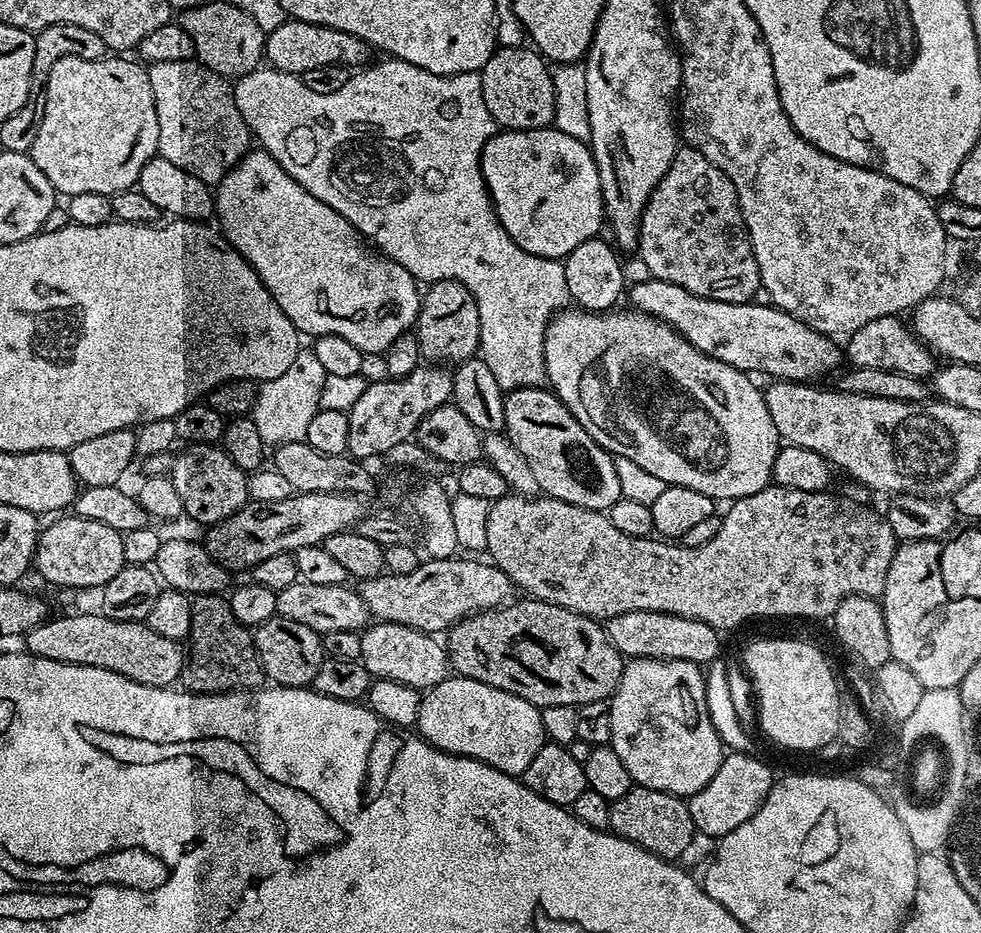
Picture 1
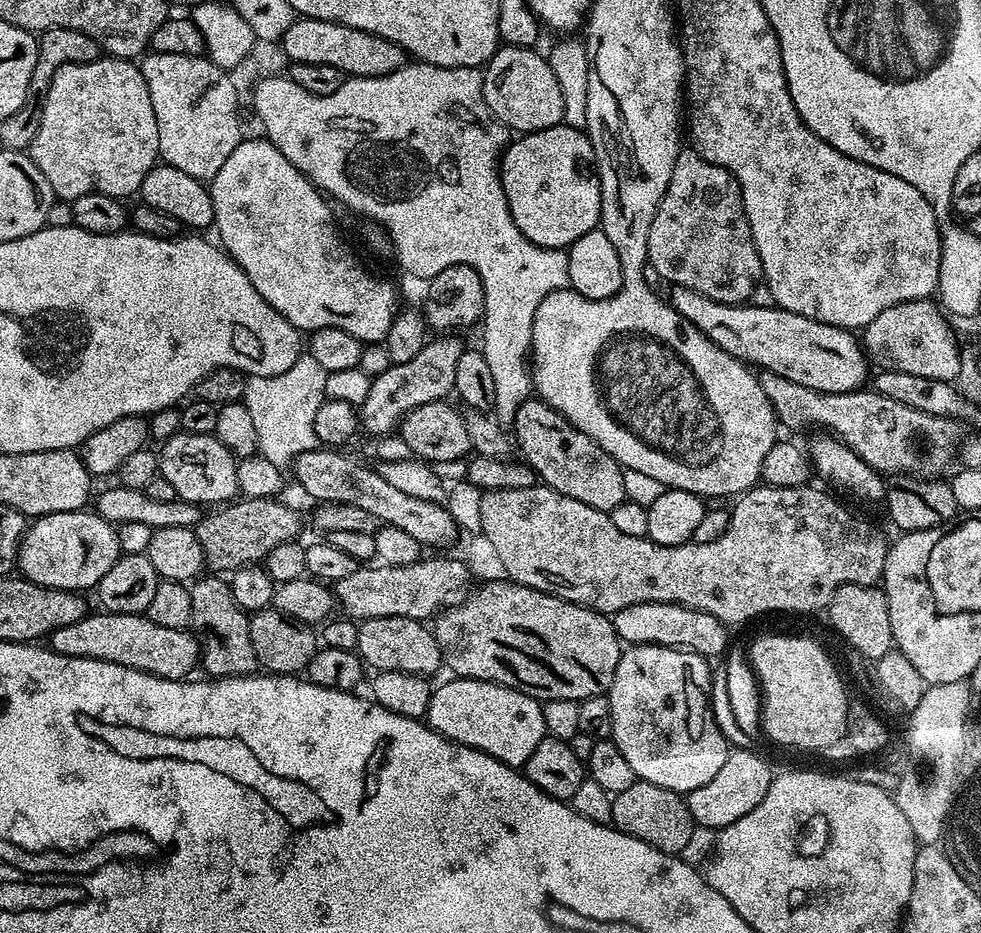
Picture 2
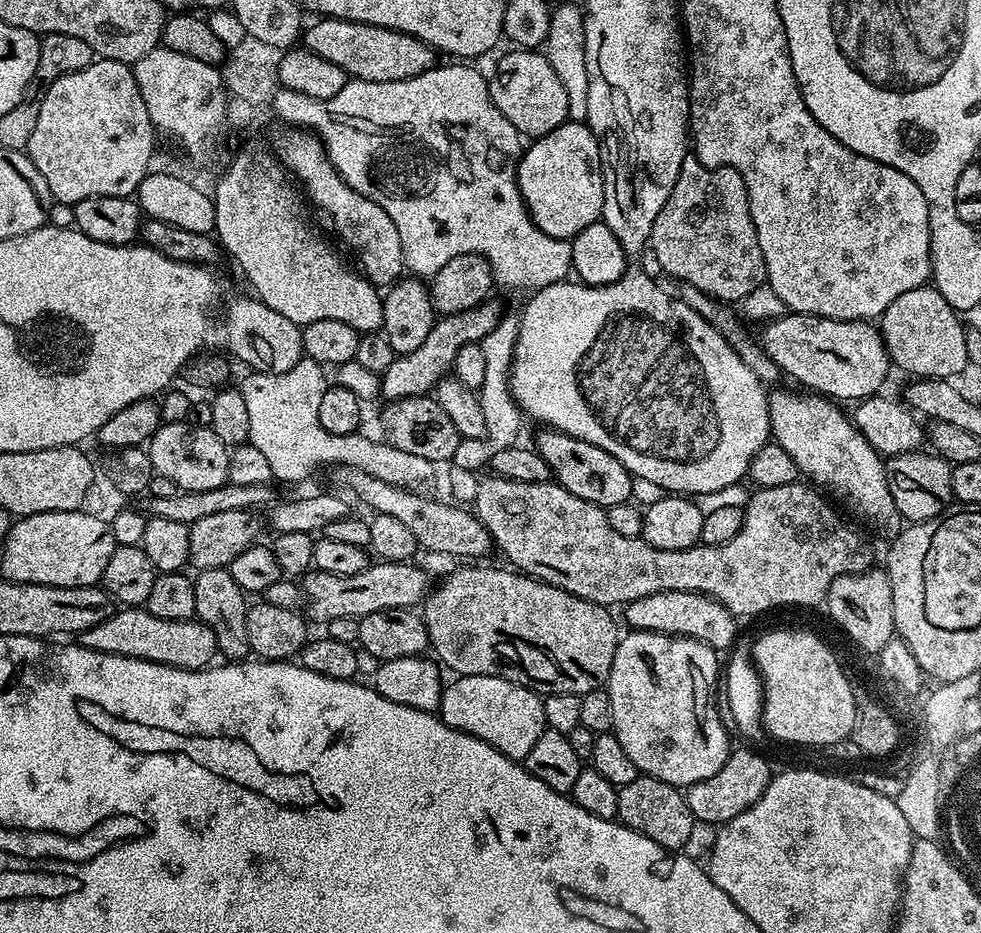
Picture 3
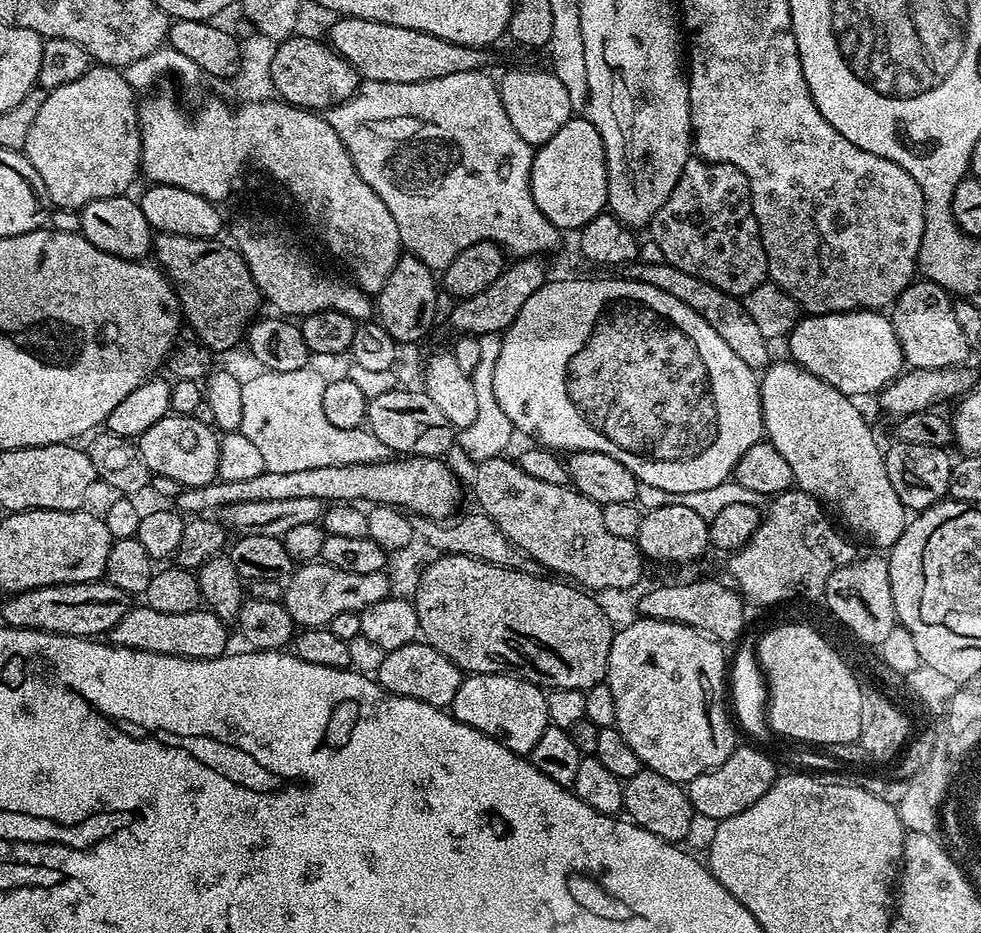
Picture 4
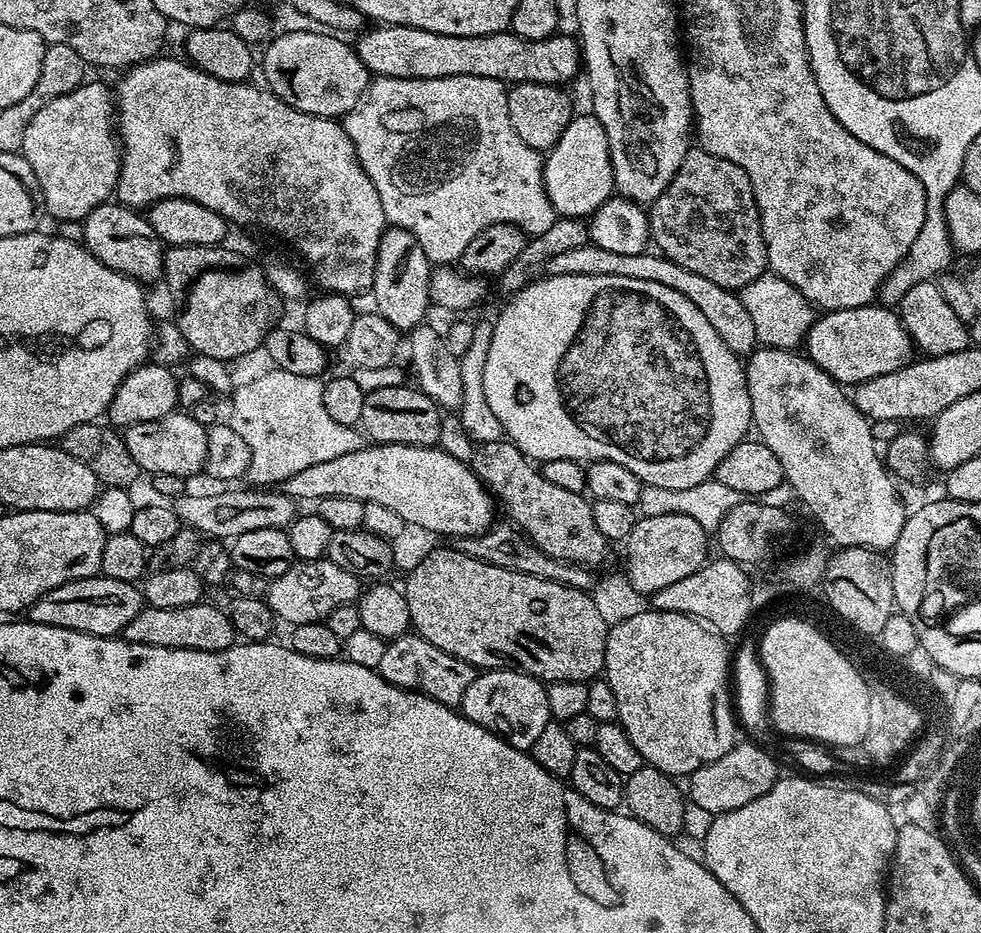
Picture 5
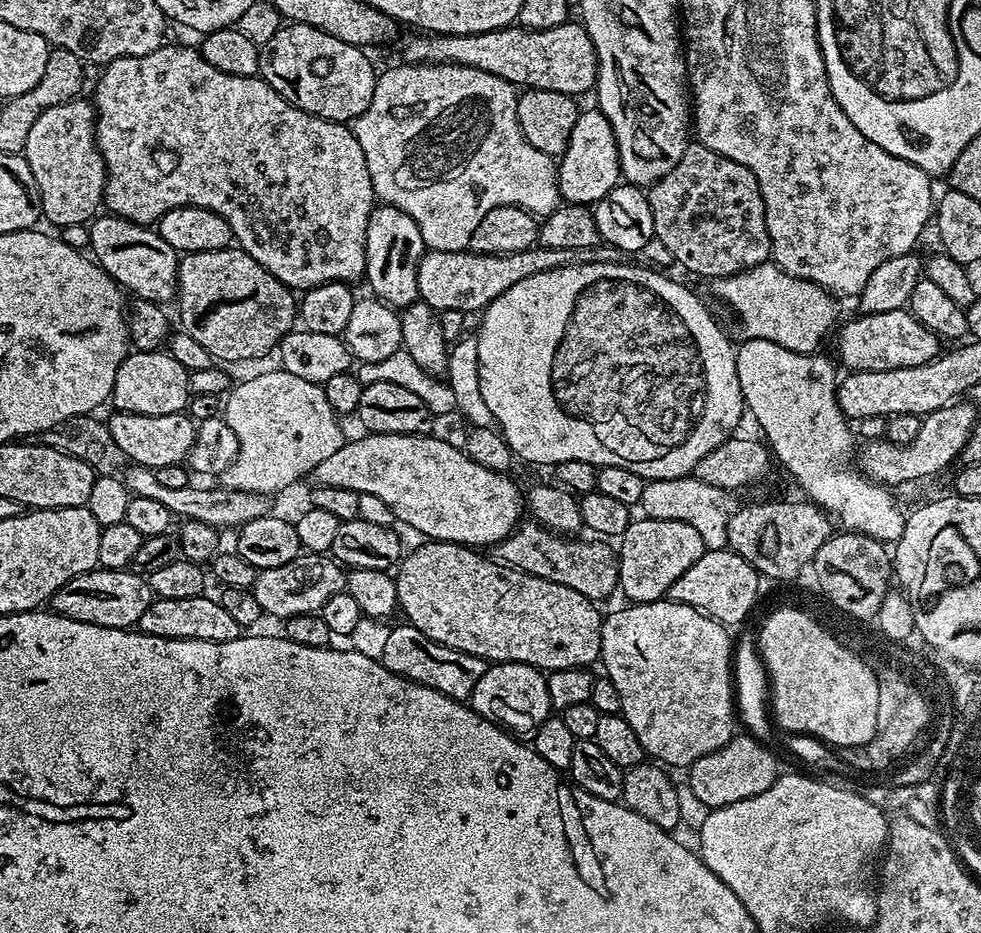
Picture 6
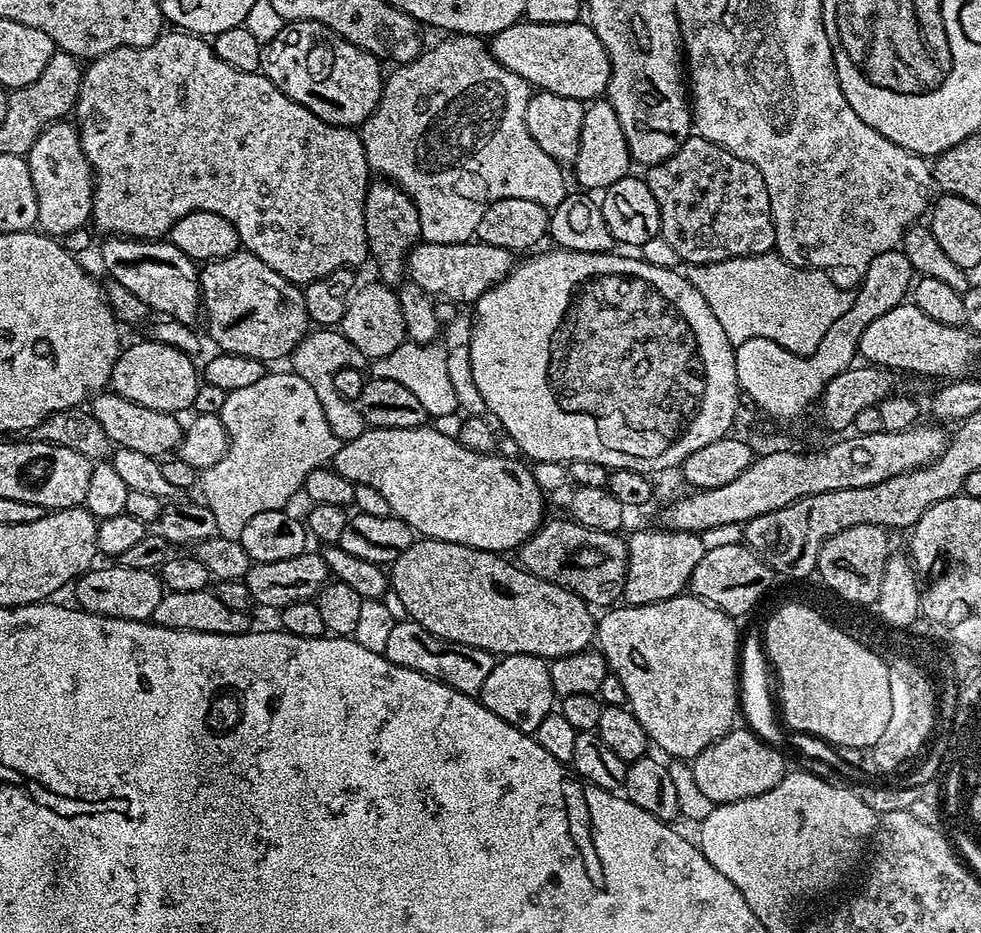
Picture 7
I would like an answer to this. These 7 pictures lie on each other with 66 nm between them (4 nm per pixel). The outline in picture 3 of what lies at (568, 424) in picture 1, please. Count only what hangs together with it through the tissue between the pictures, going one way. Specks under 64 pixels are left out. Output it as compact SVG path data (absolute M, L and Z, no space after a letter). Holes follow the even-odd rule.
M545 427L540 431L544 432L537 434L534 447L536 453L550 466L555 483L570 490L570 494L578 494L578 498L586 498L586 502L594 502L605 510L632 500L634 477L626 465L614 458L614 454L555 428Z

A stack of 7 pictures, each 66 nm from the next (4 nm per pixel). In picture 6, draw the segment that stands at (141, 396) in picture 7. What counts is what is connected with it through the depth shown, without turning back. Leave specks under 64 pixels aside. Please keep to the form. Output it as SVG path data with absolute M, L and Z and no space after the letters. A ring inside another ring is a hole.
M167 350L155 352L129 351L124 357L118 374L114 374L114 386L110 397L111 407L117 412L134 414L174 414L185 411L190 404L188 369Z

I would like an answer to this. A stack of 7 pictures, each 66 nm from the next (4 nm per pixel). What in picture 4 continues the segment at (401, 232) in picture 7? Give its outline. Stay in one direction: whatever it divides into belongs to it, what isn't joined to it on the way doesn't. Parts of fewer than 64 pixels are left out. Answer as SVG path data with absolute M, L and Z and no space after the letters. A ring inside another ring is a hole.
M411 254L401 255L400 260L390 270L390 276L386 278L386 284L382 286L380 295L375 297L374 308L378 313L378 323L390 334L390 338L396 340L397 345L416 344L432 328L436 320L436 288L438 292L438 280L434 277L433 269L427 268L416 256Z

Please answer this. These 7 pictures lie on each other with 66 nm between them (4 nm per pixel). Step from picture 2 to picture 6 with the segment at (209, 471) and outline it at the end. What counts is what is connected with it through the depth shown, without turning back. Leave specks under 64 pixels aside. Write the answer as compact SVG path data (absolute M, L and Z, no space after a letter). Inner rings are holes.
M113 411L111 415L106 420L110 435L132 464L141 464L153 470L162 466L184 464L196 442L198 424L187 411L161 416Z

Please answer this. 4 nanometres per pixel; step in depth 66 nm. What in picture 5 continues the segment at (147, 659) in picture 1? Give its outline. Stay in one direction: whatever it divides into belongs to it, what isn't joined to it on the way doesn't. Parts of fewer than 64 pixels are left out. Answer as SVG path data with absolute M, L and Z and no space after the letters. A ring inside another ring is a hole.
M208 603L178 606L172 610L145 606L124 627L123 639L130 642L142 642L150 646L166 646L167 648L189 648L207 652L226 650L231 644L237 643L236 628L223 607L215 608L214 605Z

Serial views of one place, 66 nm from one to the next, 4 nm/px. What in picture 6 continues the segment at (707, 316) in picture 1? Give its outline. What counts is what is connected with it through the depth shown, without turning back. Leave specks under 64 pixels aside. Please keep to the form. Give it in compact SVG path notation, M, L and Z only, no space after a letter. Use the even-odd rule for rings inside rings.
M904 308L898 310L886 310L882 314L856 314L853 320L848 320L844 325L839 325L840 334L836 338L836 352L840 355L839 363L845 364L845 369L853 372L877 372L878 370L898 370L906 366L922 366L930 362L934 357L939 356L942 351L942 341L935 336L918 318L914 318L911 312Z

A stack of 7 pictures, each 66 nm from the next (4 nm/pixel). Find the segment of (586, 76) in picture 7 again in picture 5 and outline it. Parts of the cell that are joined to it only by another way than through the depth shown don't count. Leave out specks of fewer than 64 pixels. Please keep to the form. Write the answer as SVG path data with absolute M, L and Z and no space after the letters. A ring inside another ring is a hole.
M380 24L370 28L355 37L354 47L358 58L362 58L373 77L477 76L502 80L508 86L526 82L564 86L567 80L582 72L582 49L576 36L557 34L545 40L531 40L515 36L510 30L485 36L459 36L434 34L430 30L418 30L414 26L401 24Z

